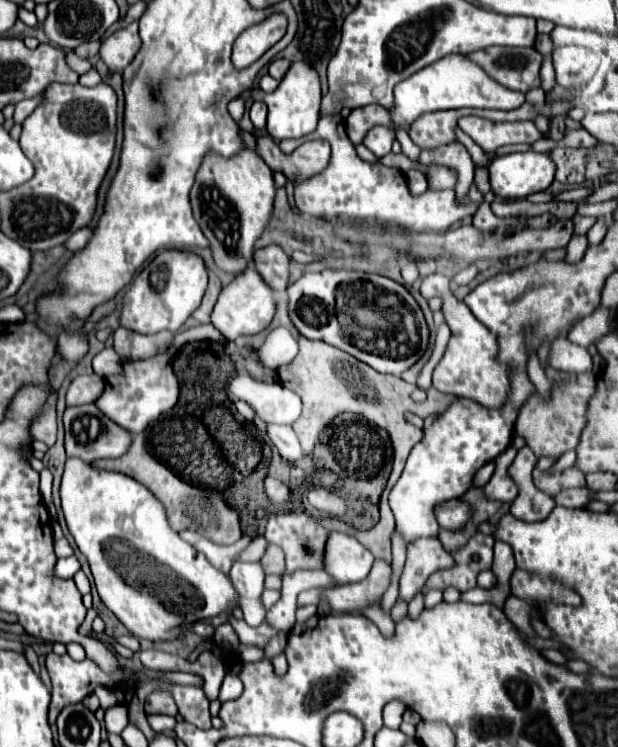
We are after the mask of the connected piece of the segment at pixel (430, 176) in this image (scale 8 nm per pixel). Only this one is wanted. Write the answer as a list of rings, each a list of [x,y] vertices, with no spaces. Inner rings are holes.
[[[429,164],[425,178],[429,182],[429,190],[447,190],[447,188],[455,188],[457,184],[457,172],[443,164]]]

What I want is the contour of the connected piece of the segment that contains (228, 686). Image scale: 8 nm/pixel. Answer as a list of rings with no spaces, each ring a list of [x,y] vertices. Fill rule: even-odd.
[[[225,676],[223,684],[221,684],[221,694],[219,694],[219,700],[225,702],[225,700],[237,700],[243,692],[243,682],[237,678],[237,676]]]

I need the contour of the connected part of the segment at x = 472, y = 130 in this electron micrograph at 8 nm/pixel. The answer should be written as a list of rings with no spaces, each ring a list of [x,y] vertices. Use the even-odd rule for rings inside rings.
[[[465,116],[459,120],[459,128],[485,152],[495,152],[507,144],[533,144],[541,138],[541,132],[533,122],[491,122],[477,116]]]

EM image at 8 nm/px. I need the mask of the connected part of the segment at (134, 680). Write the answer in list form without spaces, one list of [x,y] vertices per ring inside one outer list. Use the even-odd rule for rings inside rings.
[[[47,654],[47,672],[51,676],[51,703],[49,706],[48,721],[53,724],[61,710],[69,705],[77,703],[77,700],[87,698],[89,694],[93,694],[97,690],[97,686],[105,686],[107,690],[127,690],[127,686],[143,686],[147,680],[151,680],[149,676],[145,676],[143,672],[133,672],[131,676],[125,674],[125,670],[119,666],[115,672],[107,674],[103,672],[91,658],[85,658],[81,662],[71,660],[67,654],[65,656],[57,656],[57,654]]]

